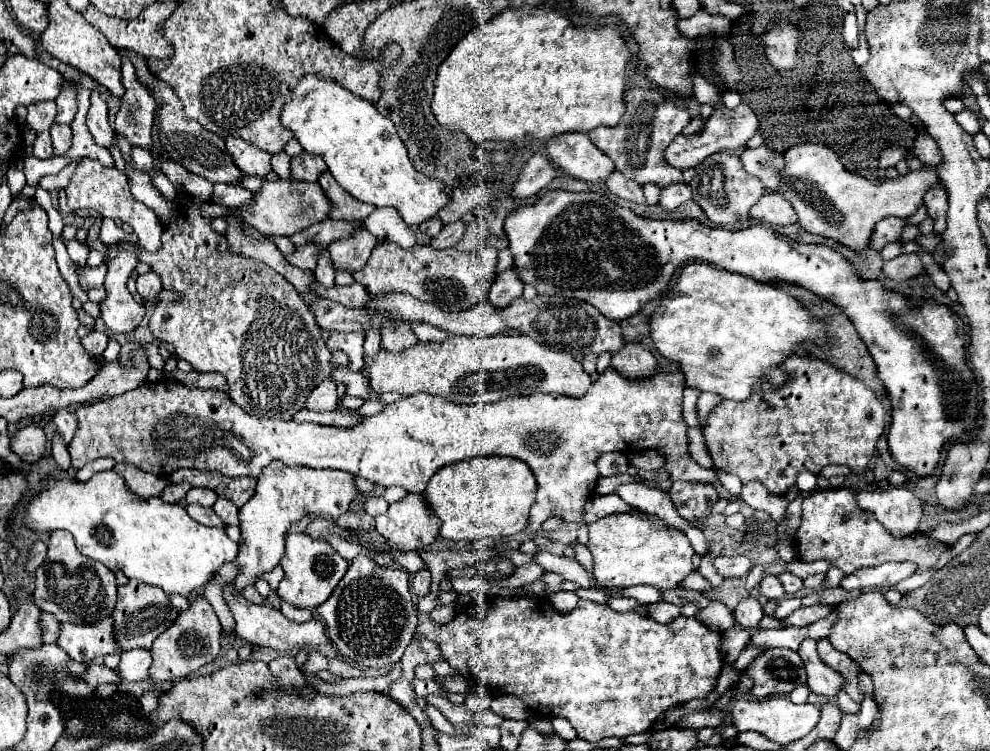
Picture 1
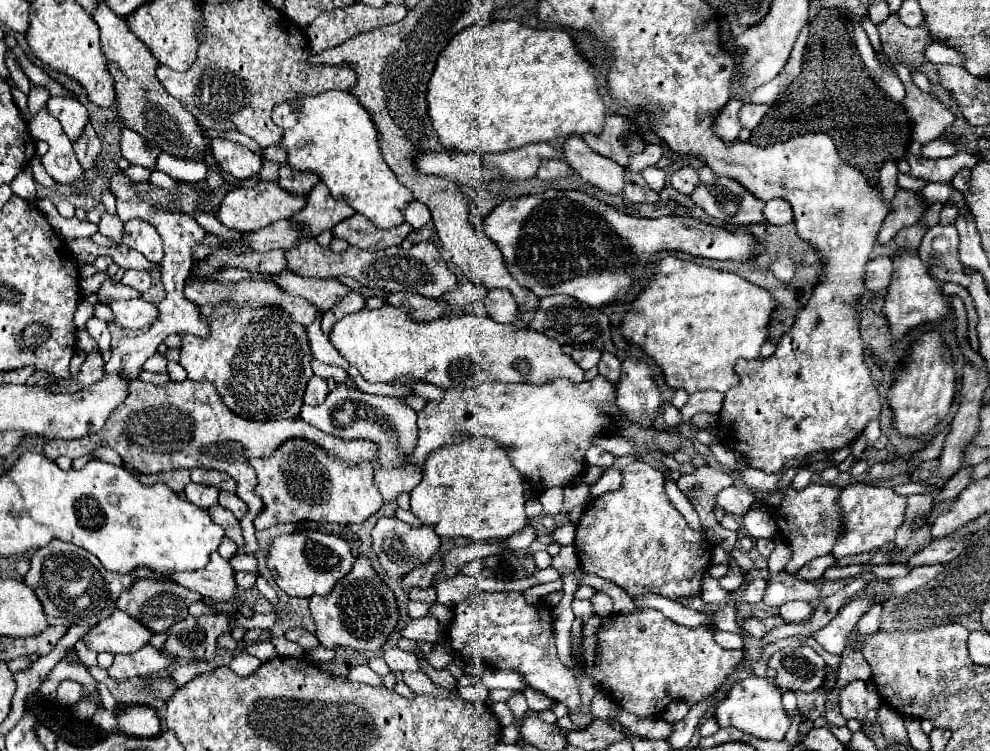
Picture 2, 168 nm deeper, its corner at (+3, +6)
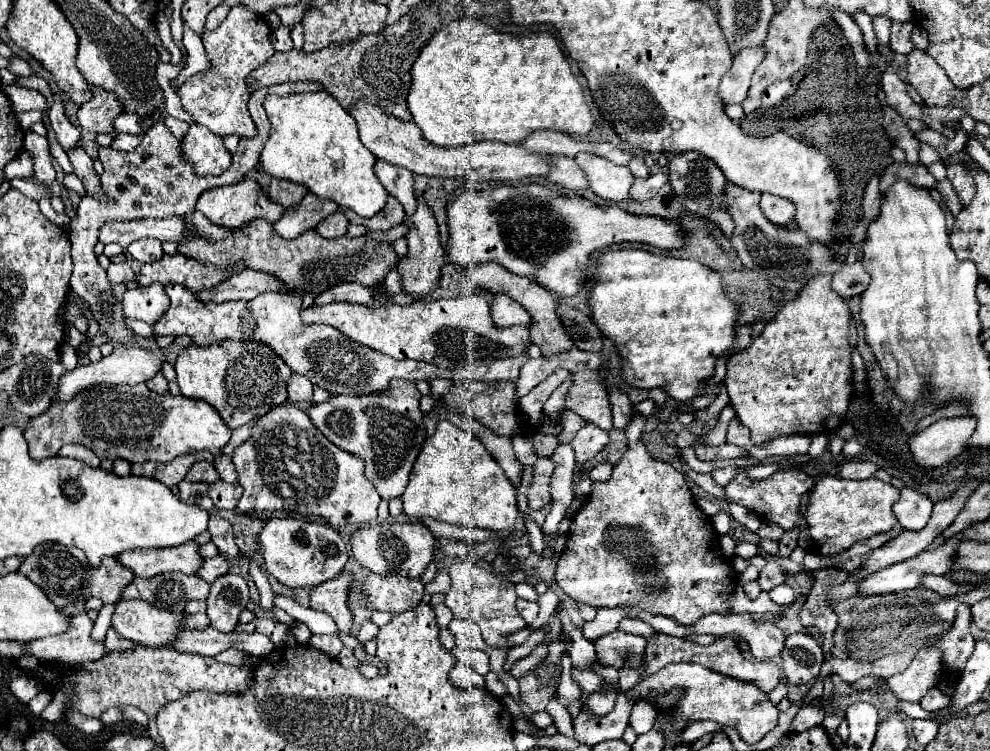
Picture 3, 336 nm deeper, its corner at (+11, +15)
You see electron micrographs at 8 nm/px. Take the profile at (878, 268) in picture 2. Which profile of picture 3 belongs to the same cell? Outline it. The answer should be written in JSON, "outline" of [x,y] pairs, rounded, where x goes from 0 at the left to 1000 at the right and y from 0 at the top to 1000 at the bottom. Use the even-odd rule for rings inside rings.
{"outline":[[[865,346],[861,354],[853,352],[853,357],[844,362],[840,373],[840,383],[855,397],[871,391],[877,383],[877,378],[879,378],[879,365],[873,360],[871,346]]]}

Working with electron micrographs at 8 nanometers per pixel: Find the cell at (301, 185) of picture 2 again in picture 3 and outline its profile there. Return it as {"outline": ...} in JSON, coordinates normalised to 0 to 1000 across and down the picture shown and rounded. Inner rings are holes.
{"outline":[[[275,240],[271,250],[271,261],[287,277],[299,274],[307,264],[307,258],[309,253],[305,250],[305,245],[293,245],[293,240]]]}

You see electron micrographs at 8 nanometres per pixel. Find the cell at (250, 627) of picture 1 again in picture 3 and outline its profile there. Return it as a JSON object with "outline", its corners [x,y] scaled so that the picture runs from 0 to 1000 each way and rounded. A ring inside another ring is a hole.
{"outline":[[[198,722],[186,724],[182,730],[162,730],[162,732],[131,732],[117,740],[121,751],[131,756],[141,770],[154,770],[168,762],[184,762],[190,767],[200,764],[206,743],[202,740],[202,727]]]}

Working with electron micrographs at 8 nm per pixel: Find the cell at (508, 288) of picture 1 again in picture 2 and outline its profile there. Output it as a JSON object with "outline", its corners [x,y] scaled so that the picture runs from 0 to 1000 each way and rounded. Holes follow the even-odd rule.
{"outline":[[[497,385],[489,395],[489,406],[493,411],[493,419],[499,422],[503,430],[521,430],[523,427],[523,411],[519,395],[515,395],[515,387],[511,385]]]}

